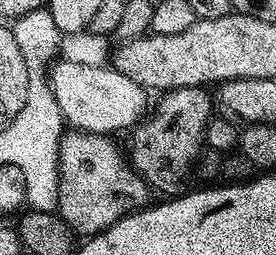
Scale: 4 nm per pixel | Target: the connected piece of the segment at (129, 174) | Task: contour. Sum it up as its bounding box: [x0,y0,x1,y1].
[59,133,151,237]

